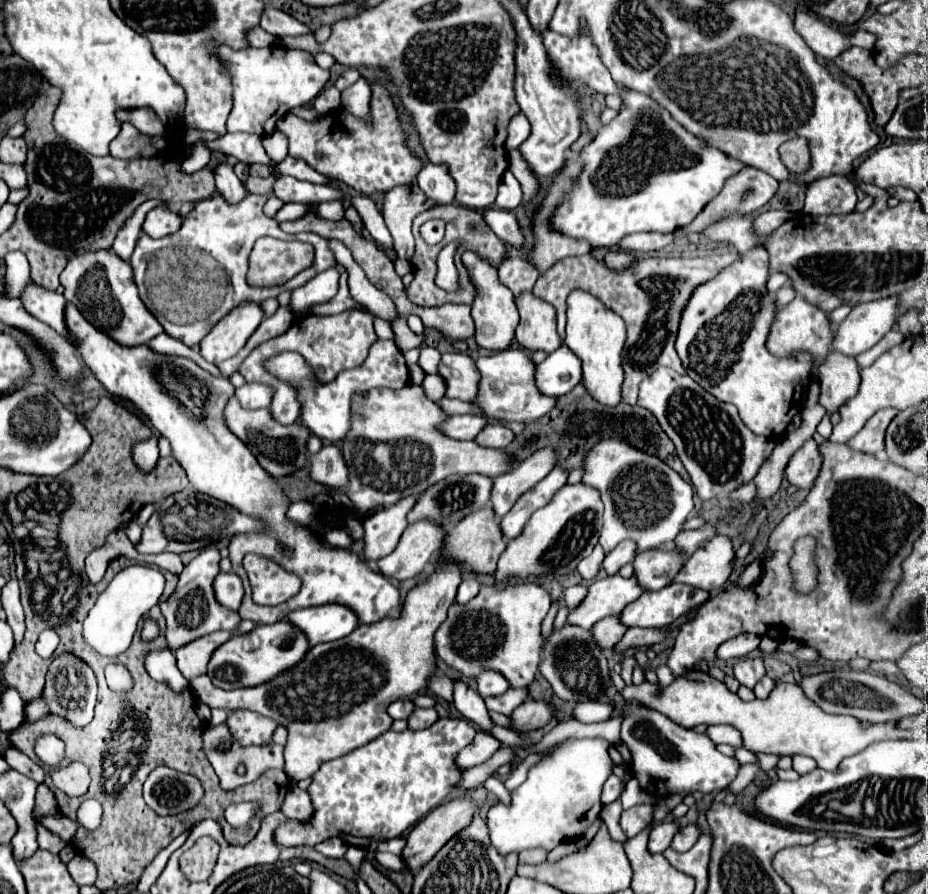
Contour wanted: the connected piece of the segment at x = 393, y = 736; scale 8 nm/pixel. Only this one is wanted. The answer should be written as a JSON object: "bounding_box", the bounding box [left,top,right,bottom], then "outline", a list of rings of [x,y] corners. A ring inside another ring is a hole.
{"bounding_box":[276,719,476,847],"outline":[[[438,719],[428,729],[412,731],[406,729],[402,733],[386,731],[378,739],[354,749],[352,753],[338,757],[330,763],[324,763],[308,789],[314,803],[314,813],[308,821],[288,821],[276,831],[276,843],[284,847],[294,845],[316,845],[328,837],[340,837],[348,845],[366,847],[368,841],[384,841],[400,837],[406,829],[414,827],[422,817],[426,817],[432,809],[442,805],[446,797],[450,797],[452,787],[460,781],[462,771],[454,765],[458,751],[472,743],[476,729],[466,719]]]}

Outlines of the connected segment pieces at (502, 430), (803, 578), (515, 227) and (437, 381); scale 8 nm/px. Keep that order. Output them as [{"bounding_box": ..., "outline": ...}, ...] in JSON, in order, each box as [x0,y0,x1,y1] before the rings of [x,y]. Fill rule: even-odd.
[{"bounding_box":[474,425,514,449],"outline":[[[486,425],[474,441],[478,445],[482,445],[482,447],[500,449],[500,447],[506,447],[512,439],[514,439],[514,433],[508,427],[502,427],[502,425]]]},{"bounding_box":[790,537,816,591],"outline":[[[804,537],[794,545],[794,557],[790,561],[790,569],[794,571],[796,589],[812,591],[816,587],[816,565],[814,565],[814,539]]]},{"bounding_box":[484,209,524,247],"outline":[[[486,209],[484,211],[484,221],[488,223],[488,227],[508,245],[512,247],[520,247],[524,243],[524,235],[520,231],[520,225],[516,221],[516,215],[512,211],[504,211],[504,209]]]},{"bounding_box":[422,375,444,401],"outline":[[[426,375],[422,381],[424,387],[424,395],[432,401],[438,401],[440,397],[444,397],[444,381],[440,375]]]}]

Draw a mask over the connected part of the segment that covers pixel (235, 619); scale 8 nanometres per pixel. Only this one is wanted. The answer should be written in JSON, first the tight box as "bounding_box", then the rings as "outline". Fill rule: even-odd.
{"bounding_box":[162,549,240,651],"outline":[[[204,549],[196,559],[184,565],[184,571],[180,573],[180,581],[174,593],[168,597],[168,601],[162,603],[162,613],[166,617],[166,639],[172,651],[212,631],[238,627],[240,617],[234,611],[228,611],[226,607],[222,607],[214,597],[212,581],[218,575],[218,561],[220,560],[220,553],[216,549]]]}

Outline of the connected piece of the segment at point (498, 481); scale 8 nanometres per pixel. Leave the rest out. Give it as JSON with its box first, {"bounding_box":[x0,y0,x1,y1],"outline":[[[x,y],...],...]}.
{"bounding_box":[492,447,556,517],"outline":[[[544,447],[542,451],[536,451],[534,455],[530,455],[530,459],[522,461],[518,467],[514,467],[508,473],[502,473],[494,479],[494,487],[492,487],[492,507],[494,507],[494,515],[504,517],[514,501],[530,491],[540,479],[544,479],[556,465],[556,455],[550,447]]]}

